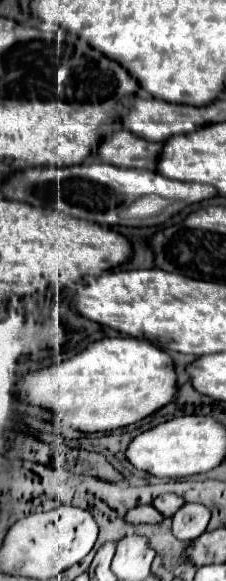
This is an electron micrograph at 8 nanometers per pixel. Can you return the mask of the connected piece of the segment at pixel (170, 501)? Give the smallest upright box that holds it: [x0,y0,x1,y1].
[152,494,184,516]

